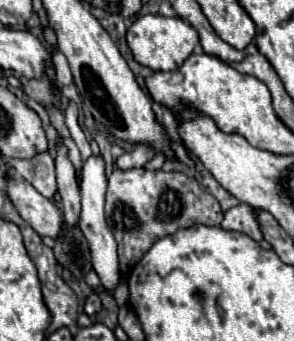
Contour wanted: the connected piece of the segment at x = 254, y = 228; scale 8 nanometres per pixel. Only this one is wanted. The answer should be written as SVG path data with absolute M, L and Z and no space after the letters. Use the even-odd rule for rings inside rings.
M238 204L236 208L230 208L230 210L224 214L222 228L224 228L224 230L236 230L236 232L248 234L248 236L254 238L256 242L262 240L262 232L260 232L258 222L256 222L256 218L254 218L254 214L252 214L252 208L246 206L246 204Z

